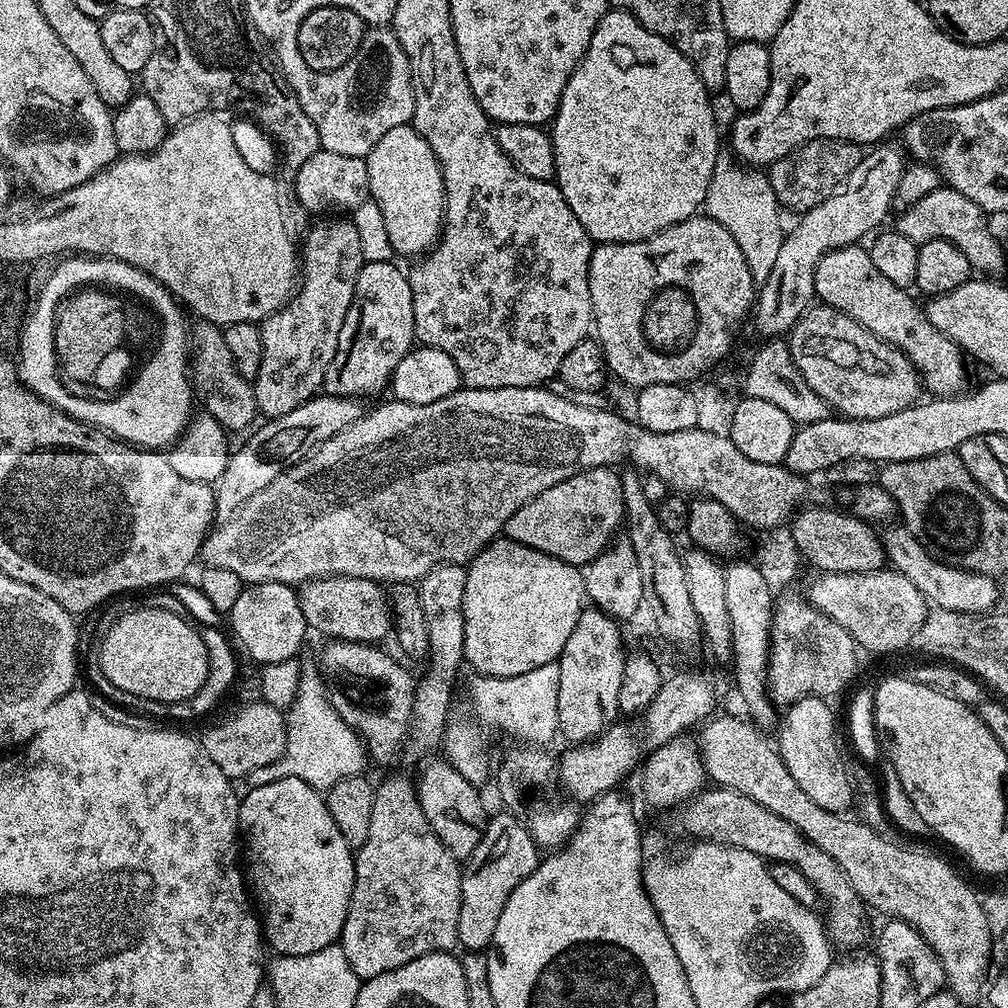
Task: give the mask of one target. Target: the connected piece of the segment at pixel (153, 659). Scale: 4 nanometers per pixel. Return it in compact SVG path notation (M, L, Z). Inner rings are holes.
M151 606L124 612L108 628L100 644L100 672L125 697L153 700L156 704L182 704L208 677L208 651L199 631L184 621L179 612Z

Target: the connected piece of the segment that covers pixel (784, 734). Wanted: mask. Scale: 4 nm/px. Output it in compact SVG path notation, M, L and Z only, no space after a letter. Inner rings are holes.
M807 696L787 705L785 712L788 713L785 716L783 713L778 724L778 729L780 728L778 751L786 770L790 770L790 778L794 778L798 786L802 786L802 791L806 795L814 798L814 802L822 806L822 810L843 813L848 810L844 808L853 807L852 784L848 780L848 769L845 762L840 761L840 748L836 745L836 720L832 717L832 708L828 704L831 703L823 696Z

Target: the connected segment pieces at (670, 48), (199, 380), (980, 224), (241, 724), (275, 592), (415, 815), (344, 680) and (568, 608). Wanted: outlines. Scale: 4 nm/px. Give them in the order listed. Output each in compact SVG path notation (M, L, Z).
M609 10L604 13L594 30L594 38L590 38L586 54L578 62L574 74L570 74L570 82L566 82L566 90L562 92L558 110L550 121L556 163L554 182L559 186L562 198L566 198L570 210L574 210L574 218L582 222L593 241L602 244L629 244L645 240L678 222L689 220L703 209L714 166L722 155L720 132L716 129L716 112L712 109L711 99L713 97L702 82L695 64L687 60L669 40L646 30L646 26L642 26L642 22L635 20L628 12Z
M197 319L195 323L190 328L190 379L199 407L201 404L204 407L201 409L229 433L251 429L252 419L258 416L254 390L249 380L238 374L238 366L234 366L234 358L226 347L224 328L208 320Z
M947 186L936 188L909 208L903 209L899 215L898 231L906 234L906 238L910 238L915 244L945 240L958 246L958 250L966 254L966 262L970 262L977 273L988 278L999 277L999 272L1004 268L1004 248L988 229L989 217L977 204L970 202L970 198L958 194L958 190Z
M257 702L248 704L241 712L233 714L229 720L216 724L205 736L202 743L206 754L210 754L210 762L222 770L230 778L247 778L254 770L262 766L270 766L284 752L286 746L286 716L283 711L269 704Z
M278 582L245 586L230 614L230 620L234 640L236 635L235 643L240 643L245 654L257 660L260 666L297 659L301 655L300 647L304 644L304 632L309 631L308 623L302 618L297 589L293 585Z
M388 776L375 785L375 790L370 834L354 852L354 890L338 941L361 981L406 966L406 962L414 962L419 956L455 949L458 944L461 861L455 860L450 850L438 842L438 834L430 830L430 822L426 822L426 814L422 814L416 785L411 779Z
M329 639L320 652L318 671L324 677L328 700L338 710L342 722L357 732L369 757L388 764L405 743L414 710L416 680L394 657L376 644Z
M497 538L485 546L467 565L466 598L462 614L466 622L464 658L473 673L498 678L514 678L538 670L538 666L559 661L566 641L574 634L578 618L586 607L584 574L575 564L567 564L545 552L534 550L526 542Z

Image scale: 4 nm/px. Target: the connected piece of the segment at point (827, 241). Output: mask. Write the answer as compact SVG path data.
M880 144L867 151L840 188L818 206L803 213L797 219L799 220L798 224L793 229L789 229L782 242L782 250L778 250L778 258L774 261L774 270L770 270L770 278L766 278L759 287L758 299L754 305L754 320L756 316L756 328L761 332L761 337L780 338L791 333L792 327L803 318L809 308L813 307L814 301L817 299L814 274L818 262L826 253L845 248L846 245L859 243L862 237L866 235L866 238L883 225L881 223L889 210L892 210L894 196L906 167L903 151L898 146L897 149L890 145Z

